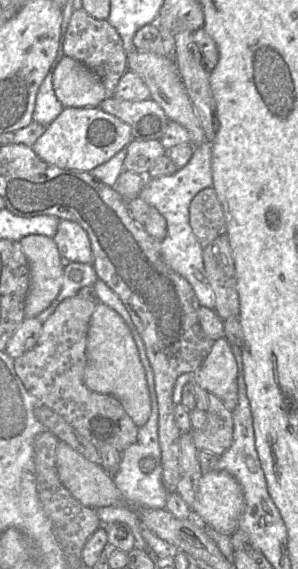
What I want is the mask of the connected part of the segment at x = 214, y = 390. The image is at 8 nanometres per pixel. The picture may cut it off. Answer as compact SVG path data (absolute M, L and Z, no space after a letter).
M225 337L213 341L213 345L199 369L194 373L195 381L208 393L219 397L232 412L238 404L238 368L236 358Z

